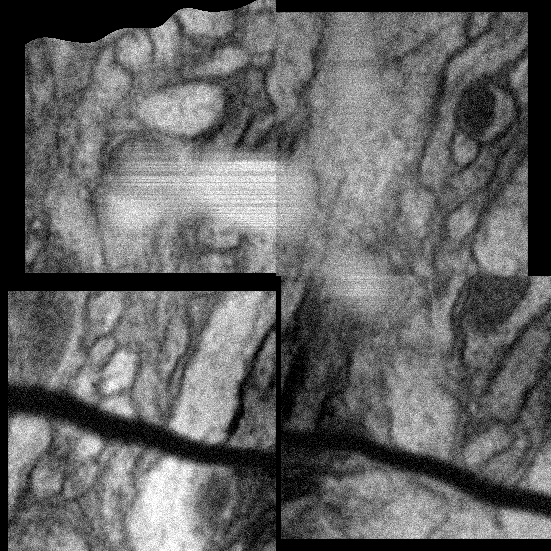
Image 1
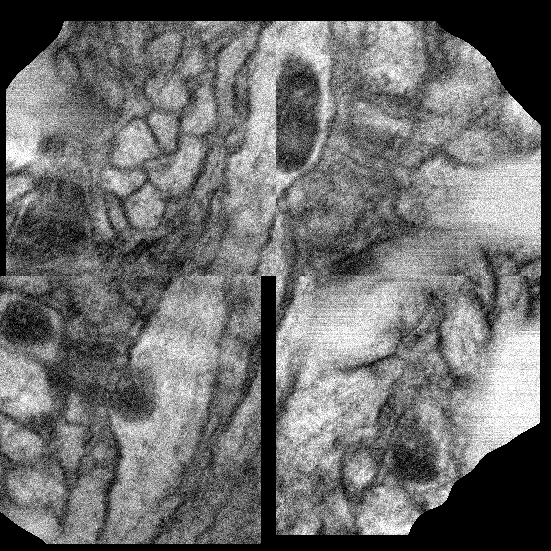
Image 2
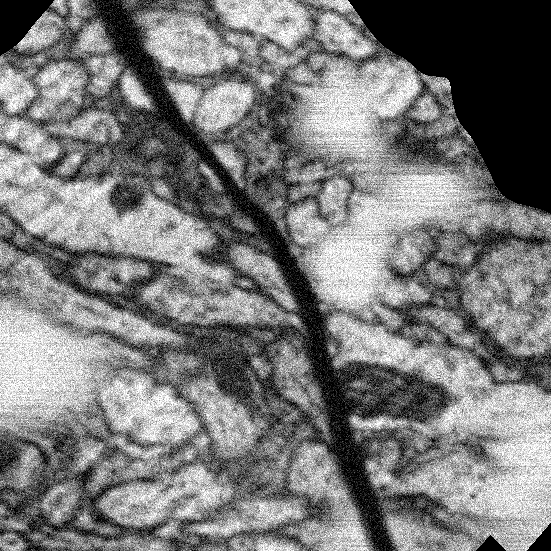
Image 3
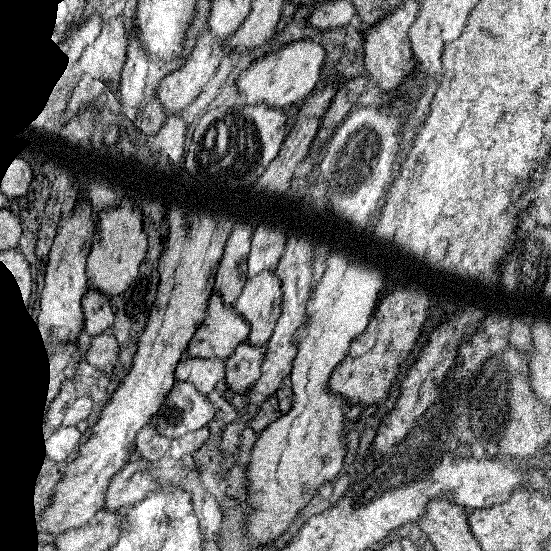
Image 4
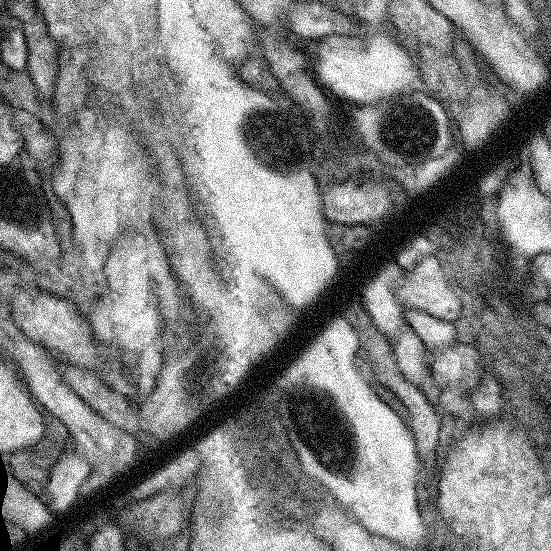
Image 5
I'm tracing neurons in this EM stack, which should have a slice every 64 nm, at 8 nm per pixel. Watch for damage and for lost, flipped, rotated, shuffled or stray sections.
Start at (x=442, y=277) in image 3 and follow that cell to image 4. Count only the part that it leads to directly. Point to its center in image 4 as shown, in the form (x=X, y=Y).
(x=184, y=445)

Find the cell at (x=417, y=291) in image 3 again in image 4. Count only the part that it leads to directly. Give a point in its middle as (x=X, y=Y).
(x=244, y=369)

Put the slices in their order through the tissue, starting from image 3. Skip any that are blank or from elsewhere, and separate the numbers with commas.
3, 2, 5, 1, 4

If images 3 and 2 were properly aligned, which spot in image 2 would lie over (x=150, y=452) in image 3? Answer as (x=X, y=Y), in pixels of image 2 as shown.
(x=409, y=319)

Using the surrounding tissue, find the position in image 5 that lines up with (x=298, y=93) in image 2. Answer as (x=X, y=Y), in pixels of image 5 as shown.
(x=340, y=454)

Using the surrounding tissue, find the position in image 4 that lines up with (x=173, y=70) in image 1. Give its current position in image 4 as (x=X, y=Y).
(x=269, y=33)

